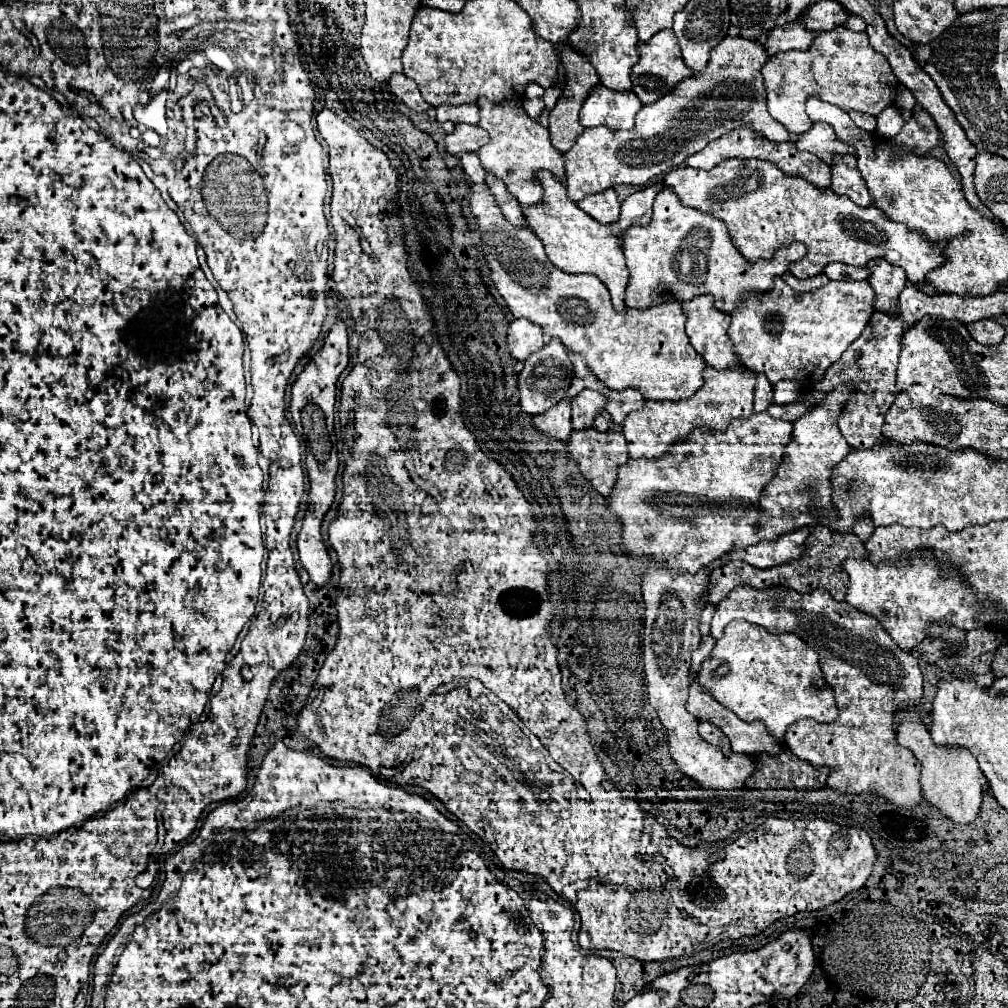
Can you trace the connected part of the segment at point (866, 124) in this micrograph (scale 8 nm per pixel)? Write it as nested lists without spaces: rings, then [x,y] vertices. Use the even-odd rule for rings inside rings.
[[[849,112],[851,120],[855,122],[855,126],[863,128],[863,130],[875,130],[875,116],[869,116],[869,114],[859,114],[859,112]]]

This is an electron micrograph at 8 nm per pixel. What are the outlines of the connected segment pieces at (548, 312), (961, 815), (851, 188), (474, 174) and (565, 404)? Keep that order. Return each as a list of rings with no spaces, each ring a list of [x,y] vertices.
[[[487,188],[473,190],[469,194],[469,208],[477,228],[481,230],[483,254],[491,272],[491,280],[515,318],[527,318],[533,324],[539,324],[547,336],[559,338],[569,350],[583,354],[593,374],[611,390],[625,390],[631,386],[639,390],[645,400],[681,400],[693,396],[703,386],[705,362],[703,356],[699,356],[689,344],[685,334],[685,314],[679,302],[667,302],[651,310],[625,308],[617,312],[611,304],[609,290],[597,276],[569,274],[553,266],[545,256],[543,244],[531,232],[531,228],[517,228],[507,218],[503,218],[495,198]]]
[[[921,722],[901,724],[897,730],[897,742],[903,748],[909,748],[915,760],[921,764],[921,792],[931,806],[957,824],[969,824],[979,816],[983,796],[981,770],[967,750],[939,750],[935,742],[931,742],[931,734]]]
[[[849,160],[835,162],[835,166],[831,166],[831,176],[833,176],[831,190],[835,194],[849,196],[857,206],[871,206],[873,204],[867,184],[865,184],[861,172],[857,170],[857,162],[849,162]]]
[[[475,152],[463,154],[459,162],[461,162],[461,168],[467,174],[471,184],[483,184],[485,182],[485,170],[483,170],[483,166],[479,162],[479,156]]]
[[[563,400],[559,404],[555,404],[551,410],[545,410],[543,414],[537,414],[533,416],[531,424],[551,436],[551,438],[557,438],[557,440],[567,440],[571,436],[571,406],[569,406],[569,400]]]

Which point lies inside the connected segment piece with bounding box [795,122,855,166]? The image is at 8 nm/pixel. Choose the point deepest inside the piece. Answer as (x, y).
(821, 140)

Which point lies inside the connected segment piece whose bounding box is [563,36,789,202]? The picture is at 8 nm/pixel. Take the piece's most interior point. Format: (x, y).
(729, 93)

